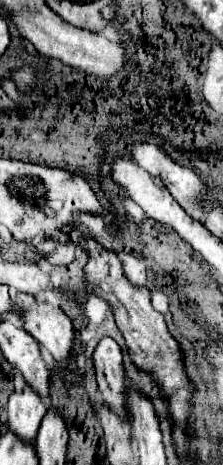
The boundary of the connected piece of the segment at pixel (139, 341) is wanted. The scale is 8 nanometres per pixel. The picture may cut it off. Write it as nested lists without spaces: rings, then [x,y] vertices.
[[[87,239],[85,249],[89,251],[89,263],[85,265],[85,281],[89,285],[99,285],[95,289],[95,295],[111,305],[115,323],[125,337],[131,361],[139,369],[155,375],[161,389],[169,397],[169,409],[171,409],[175,421],[183,421],[189,413],[189,401],[187,399],[191,397],[191,383],[185,375],[179,343],[167,331],[165,317],[159,311],[155,311],[151,305],[151,291],[147,287],[135,287],[127,279],[127,275],[123,273],[123,265],[113,251],[107,251],[107,249],[95,245],[93,239]]]

